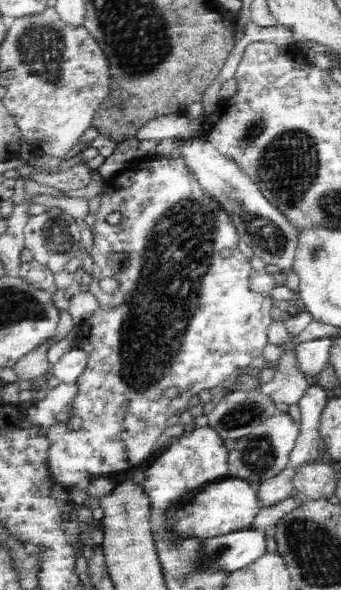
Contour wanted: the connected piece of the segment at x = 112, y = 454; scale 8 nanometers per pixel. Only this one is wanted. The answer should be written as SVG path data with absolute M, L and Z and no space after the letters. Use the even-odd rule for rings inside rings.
M156 155L147 159L134 160L130 167L123 169L110 181L107 181L100 207L96 211L95 223L94 228L91 229L94 240L91 255L94 259L93 284L88 292L96 297L100 307L81 324L81 330L76 334L78 338L76 347L83 349L87 353L88 359L82 375L76 381L78 393L69 403L70 417L80 419L82 425L78 429L70 429L66 422L58 420L48 427L42 427L43 437L47 441L45 459L47 470L56 483L66 486L81 485L94 476L109 475L114 477L128 467L135 469L138 463L142 463L144 459L152 456L152 451L156 451L158 442L163 438L162 431L165 431L168 425L185 411L191 397L198 396L203 390L216 388L221 383L227 384L230 375L236 373L235 369L245 369L254 357L263 353L264 346L268 343L269 326L273 323L272 315L270 315L271 309L274 308L273 298L261 296L250 288L252 267L248 259L244 257L244 253L238 248L238 232L233 222L213 199L208 199L202 194L196 178L186 167L182 158L172 159ZM112 212L121 213L121 220L116 225L106 222L106 216ZM104 278L114 278L118 281L118 287L114 289L114 293L106 293L99 287L99 281ZM170 387L176 387L180 391L180 398L166 399L164 397L164 391Z

